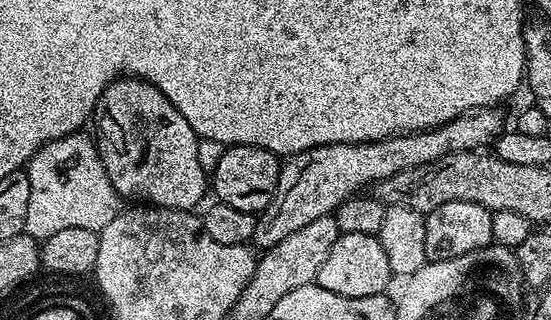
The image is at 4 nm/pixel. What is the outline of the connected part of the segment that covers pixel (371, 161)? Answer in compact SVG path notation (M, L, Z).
M486 108L418 134L399 134L355 145L320 145L319 148L290 155L282 165L279 188L275 188L271 204L257 215L252 245L261 252L269 250L279 244L279 240L287 240L287 236L311 224L311 220L333 214L343 200L362 193L366 188L376 187L378 182L387 180L387 176L395 176L395 172L407 172L419 164L431 163L455 151L481 150L488 147L485 146L487 144L492 145L503 130L497 112L496 109Z

